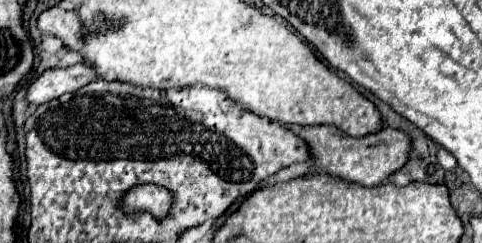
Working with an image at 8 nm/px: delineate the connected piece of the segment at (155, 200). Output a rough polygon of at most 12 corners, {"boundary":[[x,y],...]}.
{"boundary":[[135,185],[119,199],[131,213],[141,209],[165,219],[171,191],[155,185]]}

